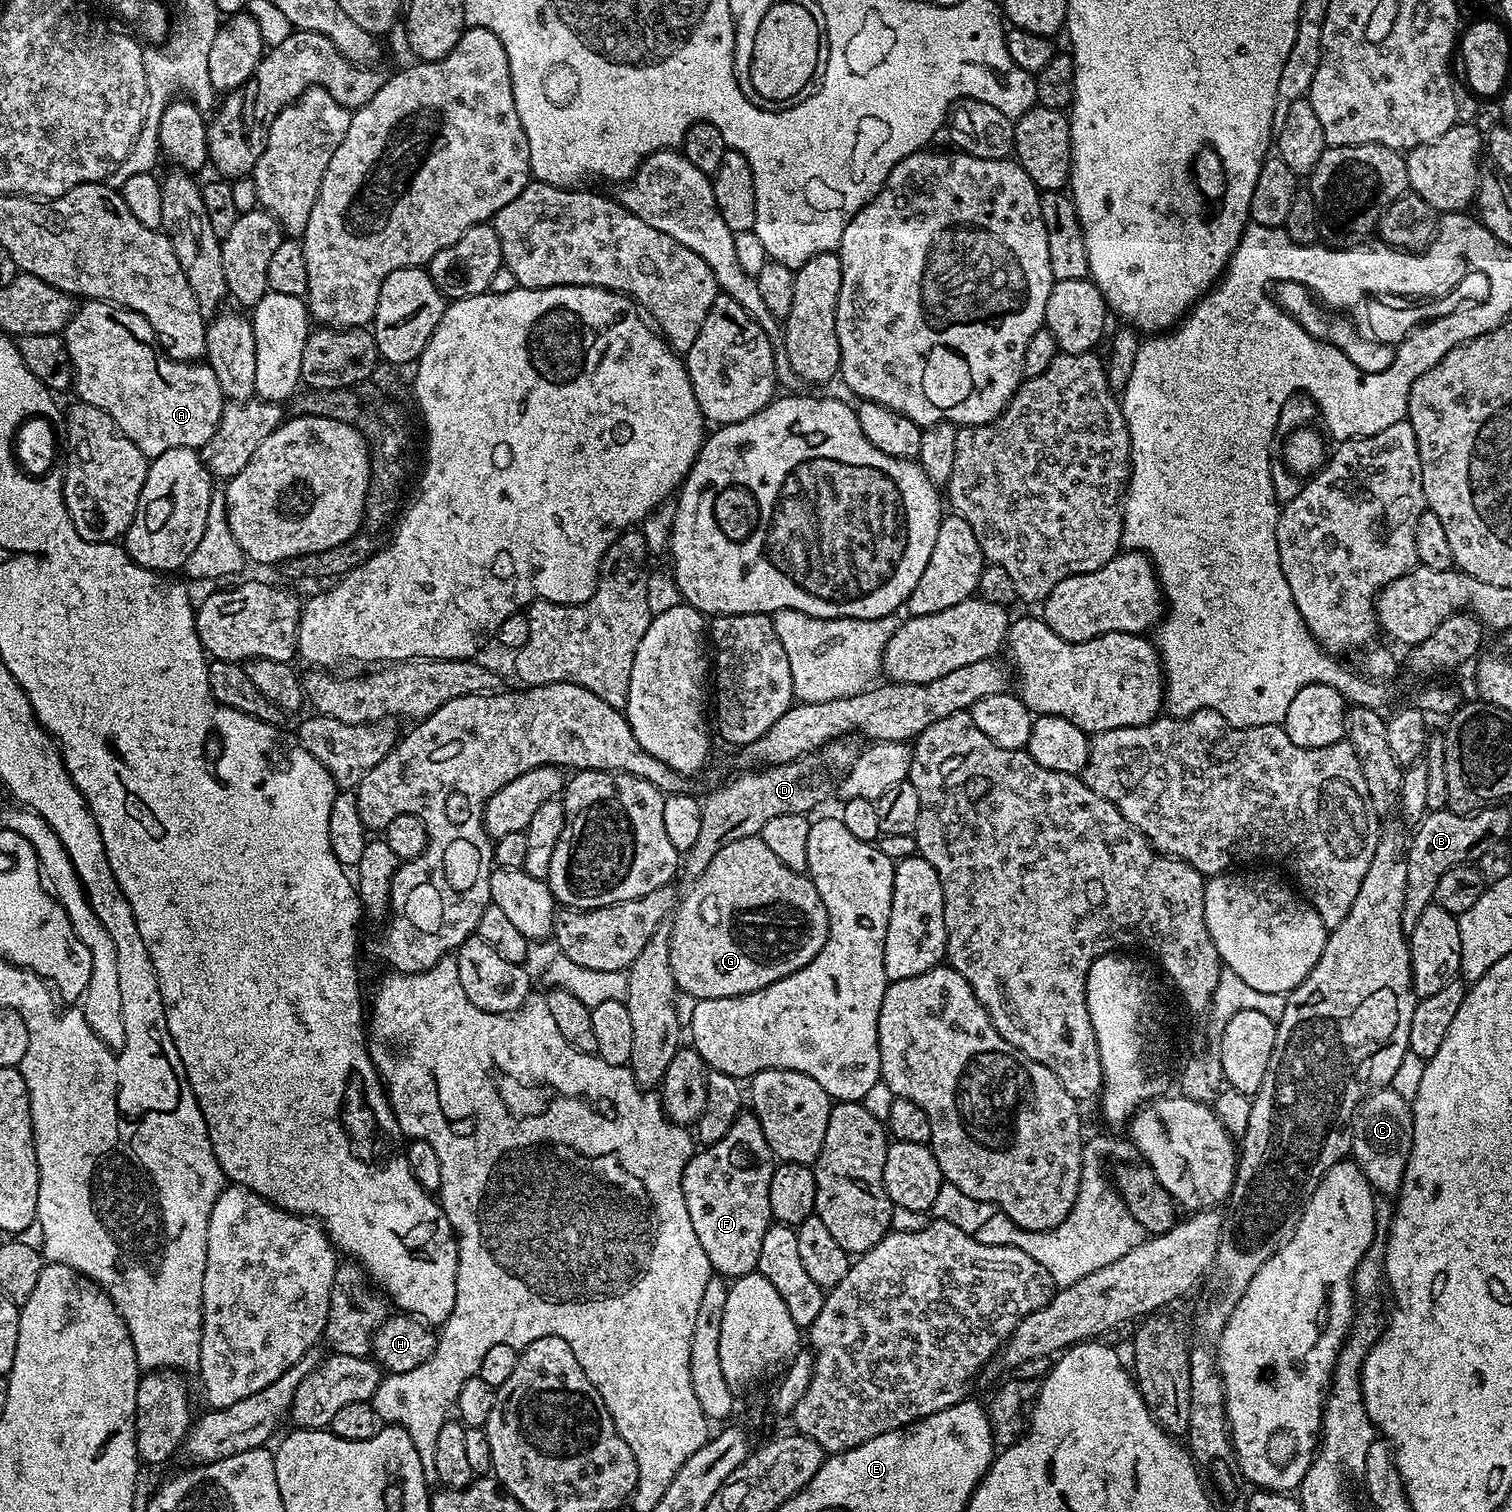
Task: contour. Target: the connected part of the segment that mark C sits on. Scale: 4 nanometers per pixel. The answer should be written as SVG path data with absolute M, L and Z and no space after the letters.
M1391 1087L1377 1088L1360 1101L1350 1129L1350 1156L1381 1197L1392 1198L1399 1193L1411 1149L1411 1103L1400 1098Z

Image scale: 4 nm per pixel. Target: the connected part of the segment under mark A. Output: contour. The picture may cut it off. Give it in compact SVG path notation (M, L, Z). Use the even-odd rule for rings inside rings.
M85 299L84 304L73 311L70 322L64 327L62 339L69 362L72 365L71 387L85 404L94 406L106 414L142 450L142 454L155 458L175 448L197 450L218 430L226 399L215 378L214 370L207 362L170 360L158 347L156 331L142 318L142 314L108 304L105 300Z

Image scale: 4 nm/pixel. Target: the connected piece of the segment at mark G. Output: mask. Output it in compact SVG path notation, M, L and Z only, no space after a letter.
M759 835L738 838L738 842L730 842L730 846L722 846L722 850L718 850L718 854L714 854L710 866L706 866L706 870L697 880L691 881L690 887L692 889L689 890L688 897L685 900L683 897L679 901L670 920L672 926L670 970L674 970L674 982L677 989L680 992L696 996L697 1000L717 1000L718 998L730 998L731 996L750 994L754 990L762 990L798 970L802 970L802 966L810 963L818 954L818 950L822 950L822 946L826 946L828 915L812 877L802 872L790 870L790 866L782 866L782 862L778 862L778 857L772 853L770 846L766 846L766 842L760 840Z

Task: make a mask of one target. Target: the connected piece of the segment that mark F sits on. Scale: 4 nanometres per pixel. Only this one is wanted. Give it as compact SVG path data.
M755 1114L737 1116L720 1141L700 1151L689 1158L682 1174L682 1194L690 1214L690 1226L694 1226L694 1234L698 1234L698 1242L702 1242L702 1250L706 1250L706 1258L712 1264L713 1273L724 1278L735 1278L755 1272L758 1254L762 1250L762 1238L766 1238L768 1225L773 1223L770 1178L774 1178L778 1163L776 1155L770 1150L766 1134L762 1134L762 1126Z

